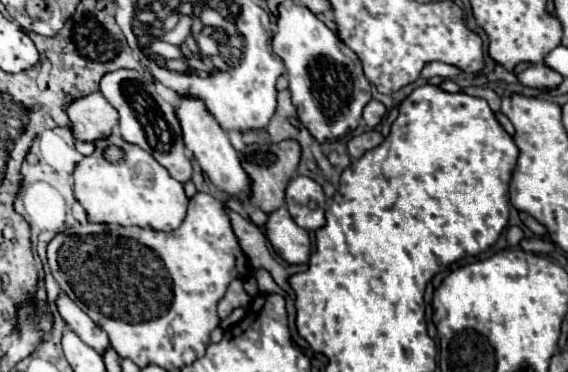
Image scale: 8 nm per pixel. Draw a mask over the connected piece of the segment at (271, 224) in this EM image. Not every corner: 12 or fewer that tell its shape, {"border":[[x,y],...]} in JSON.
{"border":[[282,206],[266,234],[288,264],[306,264],[310,236]]}

